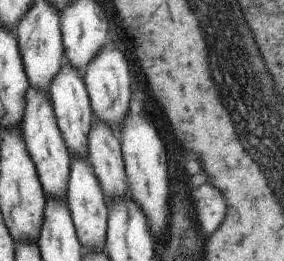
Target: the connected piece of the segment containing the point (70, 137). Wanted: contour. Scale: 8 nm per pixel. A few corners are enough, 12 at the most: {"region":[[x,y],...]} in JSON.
{"region":[[64,59],[49,91],[70,157],[89,159],[94,115],[83,76]]}

